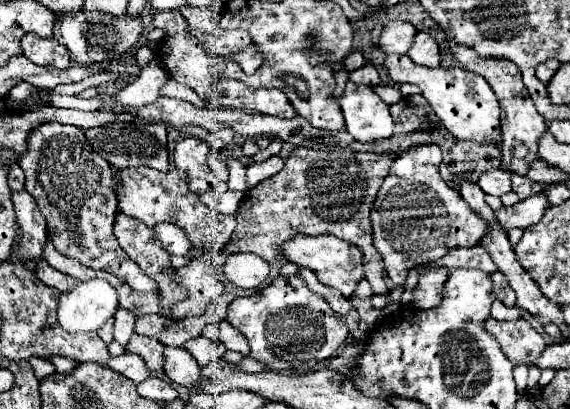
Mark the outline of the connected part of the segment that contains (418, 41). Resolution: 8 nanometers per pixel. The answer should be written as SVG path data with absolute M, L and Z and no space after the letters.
M419 31L415 37L415 43L411 45L411 49L407 51L407 55L425 67L439 67L439 45L437 41L427 35L425 31Z

